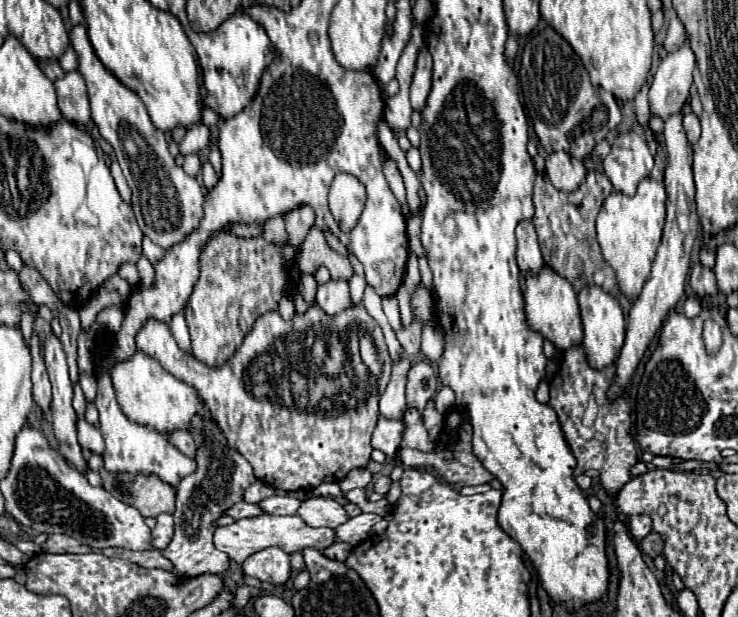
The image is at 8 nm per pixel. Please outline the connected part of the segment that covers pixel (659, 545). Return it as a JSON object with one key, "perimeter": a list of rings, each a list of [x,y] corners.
{"perimeter":[[[650,532],[642,542],[640,542],[642,550],[650,556],[650,558],[656,558],[662,554],[662,548],[664,548],[664,542],[662,542],[662,536],[656,534],[656,532]]]}

